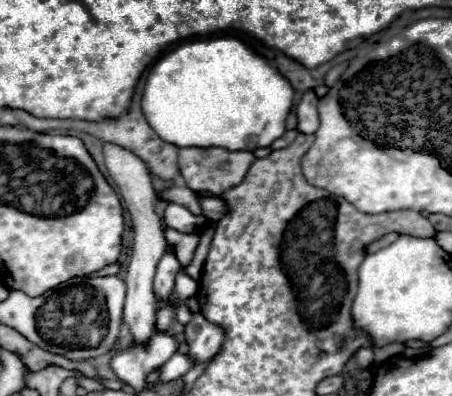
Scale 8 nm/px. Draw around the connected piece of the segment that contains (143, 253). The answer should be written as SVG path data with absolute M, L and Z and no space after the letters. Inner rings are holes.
M103 145L105 151L105 165L109 169L109 175L113 177L115 185L119 187L125 205L129 209L131 215L131 223L133 223L133 231L135 231L135 241L133 241L133 255L131 255L131 263L127 267L127 299L125 299L125 313L123 313L123 321L127 323L133 343L139 347L145 347L153 335L155 329L155 311L157 311L157 299L153 293L153 277L155 277L155 269L159 259L165 255L167 249L167 241L163 237L163 227L159 217L155 215L153 203L155 203L155 191L151 185L151 175L145 167L145 163L135 157L133 153L129 153L127 149L121 149L117 145Z

